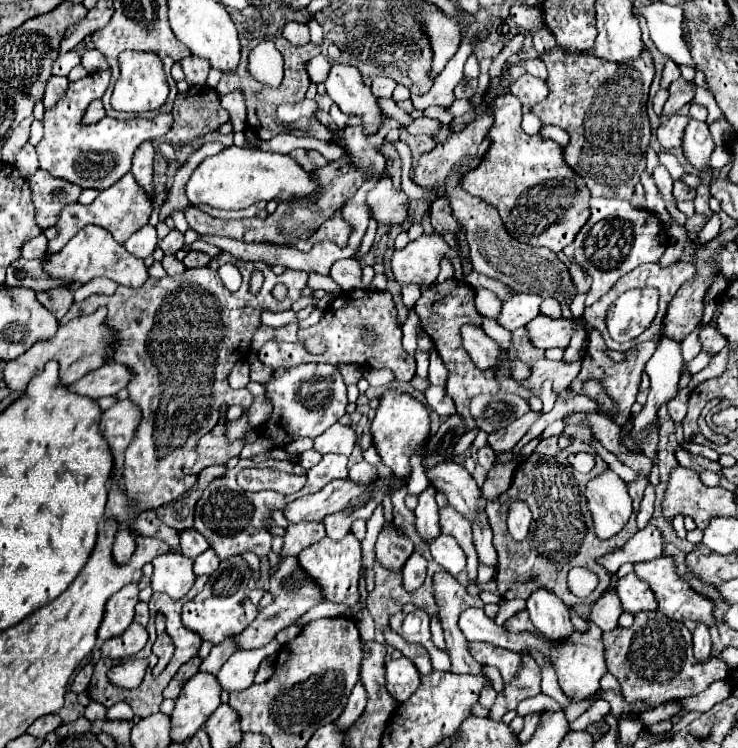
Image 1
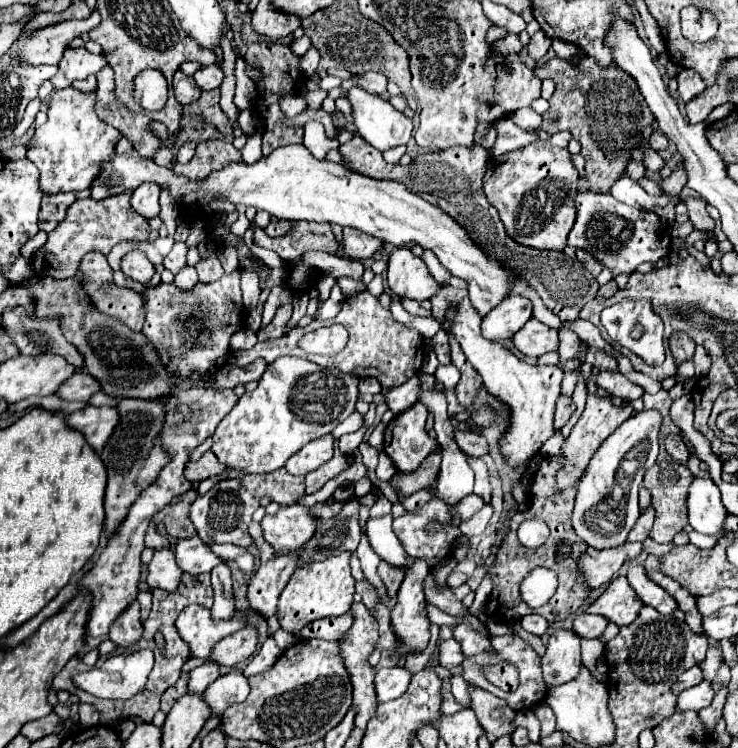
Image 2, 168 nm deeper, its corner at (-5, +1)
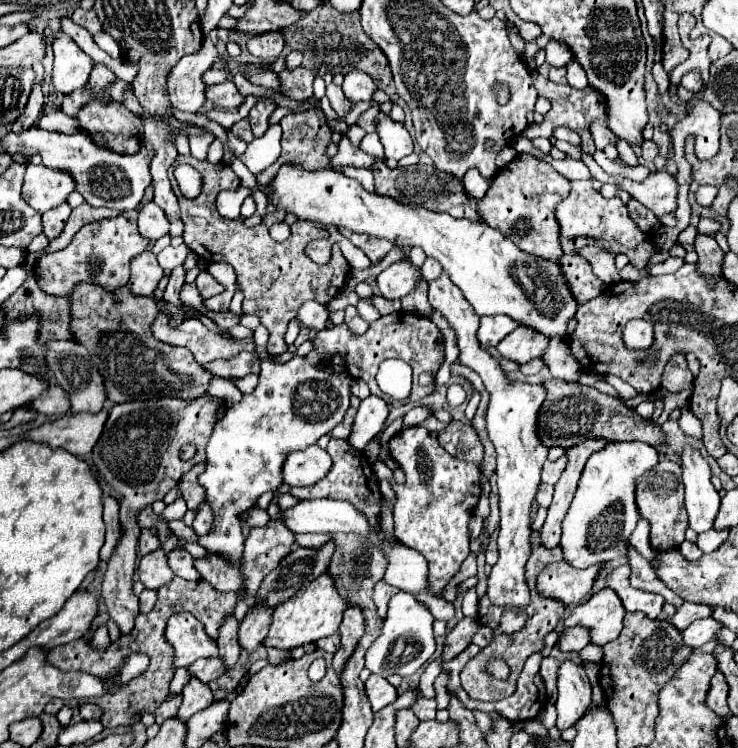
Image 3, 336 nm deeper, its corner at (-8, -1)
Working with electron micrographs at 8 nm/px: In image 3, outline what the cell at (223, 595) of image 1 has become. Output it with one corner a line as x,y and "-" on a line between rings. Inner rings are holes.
178,612
168,618
166,630
164,630
166,640
174,648
174,666
176,668
186,668
198,658
214,658
216,656
216,642
212,642
204,634
204,626
188,614
188,612

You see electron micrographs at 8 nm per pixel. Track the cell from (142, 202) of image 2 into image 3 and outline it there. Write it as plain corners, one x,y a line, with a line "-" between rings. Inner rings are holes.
154,202
146,204
140,210
138,216
138,230
144,238
148,238
150,242
156,242
158,238
168,234
168,220
164,218
164,212
158,210
158,206

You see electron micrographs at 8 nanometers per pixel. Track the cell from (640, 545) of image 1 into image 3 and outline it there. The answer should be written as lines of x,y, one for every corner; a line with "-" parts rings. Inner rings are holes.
554,562
546,566
536,578
536,590
542,598
552,598
568,604
578,604
592,588
600,566
590,566
584,570
572,570
566,562

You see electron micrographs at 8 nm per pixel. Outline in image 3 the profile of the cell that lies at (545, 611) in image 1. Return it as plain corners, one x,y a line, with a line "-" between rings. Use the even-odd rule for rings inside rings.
570,660
560,664
558,670
558,700
556,700
556,710
558,710
558,720
556,728
562,732
580,720
592,700
592,690
588,676
580,664
574,664

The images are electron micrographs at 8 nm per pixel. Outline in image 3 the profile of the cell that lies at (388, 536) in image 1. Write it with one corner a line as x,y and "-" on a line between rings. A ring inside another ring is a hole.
378,582
376,586
374,586
374,604
376,604
376,614
378,614
378,618
386,618
386,610
388,610
388,600
394,596
394,594
398,594
400,590
392,590
392,586
388,586
386,582

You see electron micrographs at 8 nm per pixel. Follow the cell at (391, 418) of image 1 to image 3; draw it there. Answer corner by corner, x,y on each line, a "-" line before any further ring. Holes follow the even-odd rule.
412,426
396,434
390,440
390,456
406,474
404,484
392,486
396,494
394,534
398,542
418,550
428,560
428,588
438,596
470,554
468,522
482,494
480,468
474,462
450,456
424,426

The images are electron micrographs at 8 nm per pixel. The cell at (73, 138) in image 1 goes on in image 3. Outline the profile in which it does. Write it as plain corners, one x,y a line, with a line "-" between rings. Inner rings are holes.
28,164
24,174
22,198
36,212
42,214
54,206
64,204
66,196
72,190
76,190
76,186
72,186
72,178
68,178
68,174
58,170
48,170
46,166

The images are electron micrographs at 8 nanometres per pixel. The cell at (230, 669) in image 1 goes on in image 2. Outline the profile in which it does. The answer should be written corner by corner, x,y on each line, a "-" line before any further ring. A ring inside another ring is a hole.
231,668
227,674
219,676
205,692
205,700
213,714
223,714
229,704
243,702
249,696
249,678
239,668

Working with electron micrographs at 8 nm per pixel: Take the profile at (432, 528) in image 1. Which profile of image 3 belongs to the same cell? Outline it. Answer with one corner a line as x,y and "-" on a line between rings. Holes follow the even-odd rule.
398,592
388,602
388,616
382,624
380,636
374,640
374,644
368,648
368,652
364,656
364,660
366,660
364,666
372,674
380,674
380,676
390,676
390,674
412,676
416,670
420,670
432,658
432,654
436,650
432,622
434,622
434,616
428,612
428,608
424,604
420,604
408,592

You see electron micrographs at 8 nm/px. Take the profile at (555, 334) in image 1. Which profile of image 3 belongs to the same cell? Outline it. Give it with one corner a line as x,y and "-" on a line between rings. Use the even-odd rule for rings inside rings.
518,326
496,346
496,350
500,352
502,358
508,358
516,364
526,364
532,358
540,358
546,346
548,338
544,338
544,334
536,334
526,326

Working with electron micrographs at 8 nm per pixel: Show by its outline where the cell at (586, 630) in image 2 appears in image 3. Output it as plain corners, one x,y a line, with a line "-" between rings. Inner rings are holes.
582,626
568,628
558,638
560,652
580,652
586,644
588,644
588,630
584,630

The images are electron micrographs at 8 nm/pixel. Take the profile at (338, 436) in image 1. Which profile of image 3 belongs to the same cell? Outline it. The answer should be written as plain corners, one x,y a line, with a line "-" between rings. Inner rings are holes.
308,446
308,450
288,454
282,466
282,480
288,486
312,486
328,474
330,462
326,450

